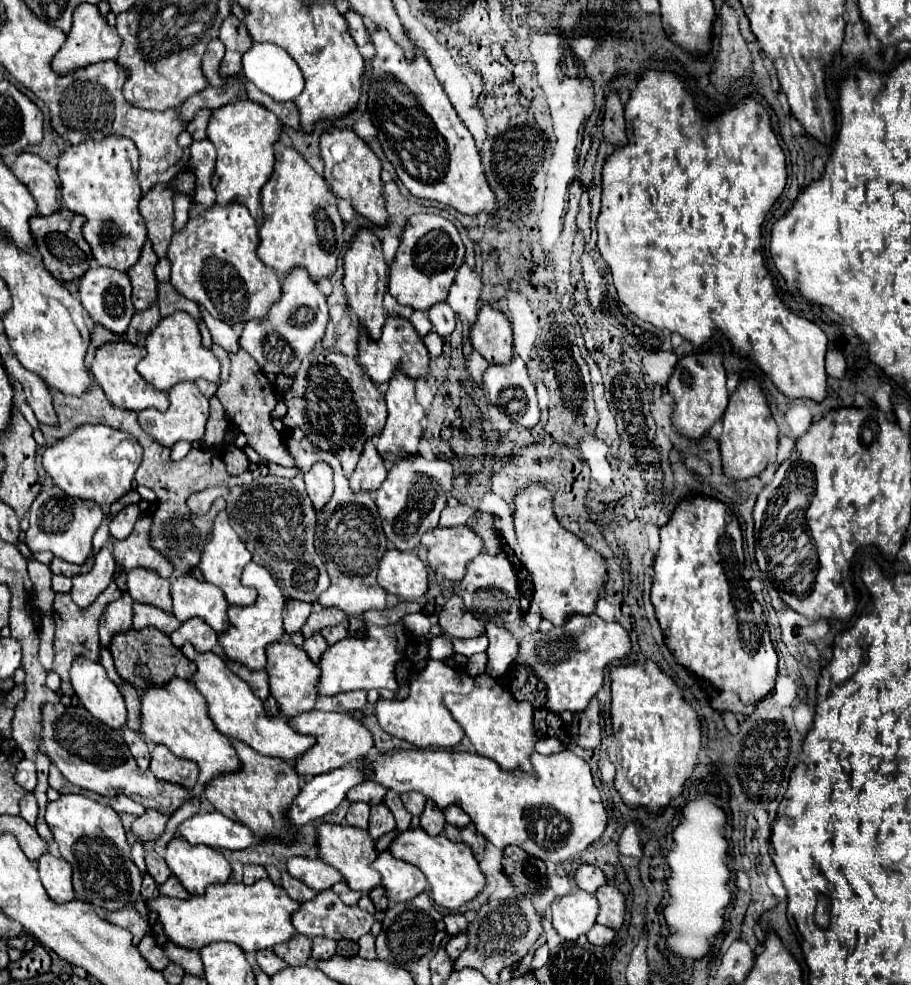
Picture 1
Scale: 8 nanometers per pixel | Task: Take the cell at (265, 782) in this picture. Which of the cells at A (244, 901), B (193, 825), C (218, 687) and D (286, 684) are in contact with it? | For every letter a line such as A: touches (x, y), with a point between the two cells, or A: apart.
A: apart
B: touches (240, 823)
C: touches (262, 753)
D: apart

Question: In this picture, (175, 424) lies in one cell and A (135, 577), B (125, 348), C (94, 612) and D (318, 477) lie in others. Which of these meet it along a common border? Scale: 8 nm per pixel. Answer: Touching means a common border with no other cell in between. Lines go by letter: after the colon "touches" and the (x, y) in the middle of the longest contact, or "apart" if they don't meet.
A: apart
B: touches (155, 408)
C: apart
D: apart

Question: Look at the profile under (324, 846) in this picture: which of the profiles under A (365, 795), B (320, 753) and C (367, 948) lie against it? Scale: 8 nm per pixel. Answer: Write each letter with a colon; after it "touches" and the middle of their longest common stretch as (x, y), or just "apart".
A: apart
B: apart
C: apart

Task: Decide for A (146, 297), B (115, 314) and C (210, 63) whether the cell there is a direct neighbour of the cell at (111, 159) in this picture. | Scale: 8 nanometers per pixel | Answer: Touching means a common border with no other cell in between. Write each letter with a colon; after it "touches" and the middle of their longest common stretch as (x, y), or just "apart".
A: touches (139, 257)
B: touches (111, 268)
C: apart

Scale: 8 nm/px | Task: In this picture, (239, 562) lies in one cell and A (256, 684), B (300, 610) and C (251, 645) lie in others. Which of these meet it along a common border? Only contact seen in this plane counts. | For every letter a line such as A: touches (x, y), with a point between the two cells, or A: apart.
A: apart
B: apart
C: touches (246, 586)

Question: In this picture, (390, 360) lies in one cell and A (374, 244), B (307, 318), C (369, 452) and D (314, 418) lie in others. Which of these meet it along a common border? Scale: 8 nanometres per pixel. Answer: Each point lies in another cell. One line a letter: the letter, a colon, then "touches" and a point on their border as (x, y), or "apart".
A: touches (381, 331)
B: apart
C: apart
D: touches (365, 372)

